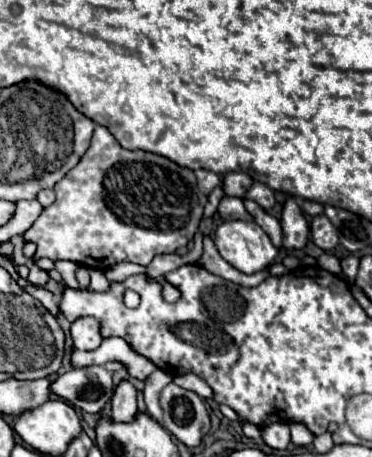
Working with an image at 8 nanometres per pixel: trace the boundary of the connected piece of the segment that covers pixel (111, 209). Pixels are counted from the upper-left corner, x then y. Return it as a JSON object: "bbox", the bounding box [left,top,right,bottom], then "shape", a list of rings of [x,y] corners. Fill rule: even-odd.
{"bbox":[24,125,206,269],"shape":[[[98,125],[92,135],[92,145],[84,153],[82,161],[56,183],[56,201],[44,209],[36,223],[24,233],[26,241],[36,243],[34,261],[48,257],[52,261],[68,259],[90,269],[110,269],[116,263],[130,261],[138,265],[148,265],[154,255],[174,253],[178,247],[186,247],[196,235],[206,203],[196,187],[194,171],[176,165],[168,157],[148,153],[148,151],[128,151],[112,137],[112,133]]]}

